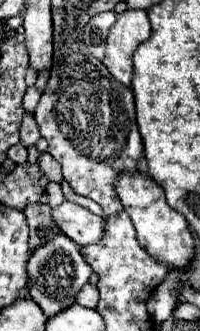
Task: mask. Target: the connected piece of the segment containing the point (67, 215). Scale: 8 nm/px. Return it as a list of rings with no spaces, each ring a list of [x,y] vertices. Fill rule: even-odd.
[[[63,202],[51,210],[53,220],[61,234],[71,238],[75,244],[85,246],[101,240],[103,234],[103,218],[95,216],[87,208],[75,202]]]

